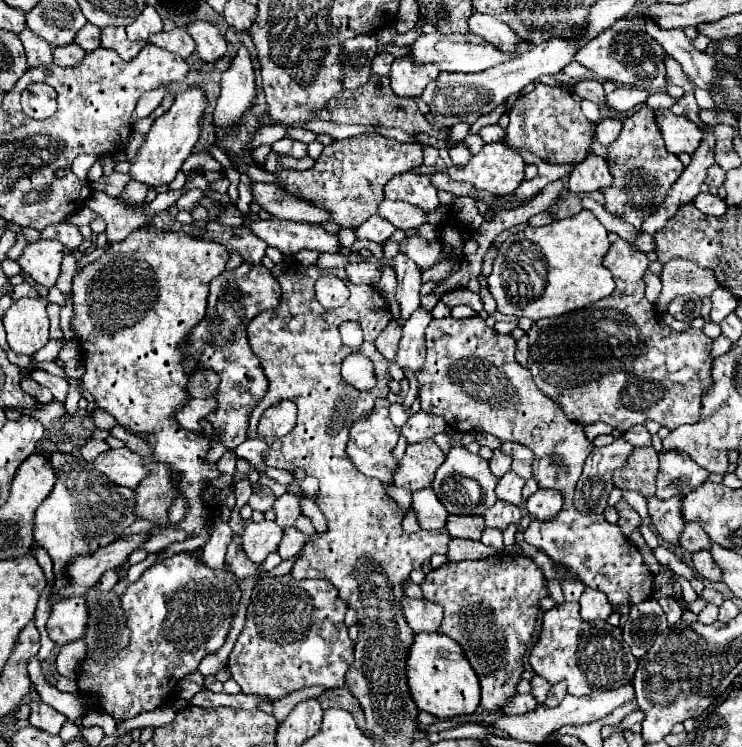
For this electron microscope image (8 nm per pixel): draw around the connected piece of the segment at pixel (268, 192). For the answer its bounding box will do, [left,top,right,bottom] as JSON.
[251,182,329,224]

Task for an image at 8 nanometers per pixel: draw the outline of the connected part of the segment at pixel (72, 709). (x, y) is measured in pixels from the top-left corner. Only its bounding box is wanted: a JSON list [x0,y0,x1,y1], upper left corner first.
[29,658,85,724]

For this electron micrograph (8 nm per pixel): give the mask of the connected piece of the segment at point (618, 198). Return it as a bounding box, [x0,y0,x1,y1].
[601,108,685,232]

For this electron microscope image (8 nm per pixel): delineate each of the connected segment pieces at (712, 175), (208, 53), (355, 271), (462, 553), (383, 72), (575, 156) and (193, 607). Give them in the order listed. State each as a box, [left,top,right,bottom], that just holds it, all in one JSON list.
[[705,164,725,188],[187,22,227,62],[345,264,381,284],[449,540,497,560],[373,52,393,76],[507,84,595,164],[77,554,239,720]]

